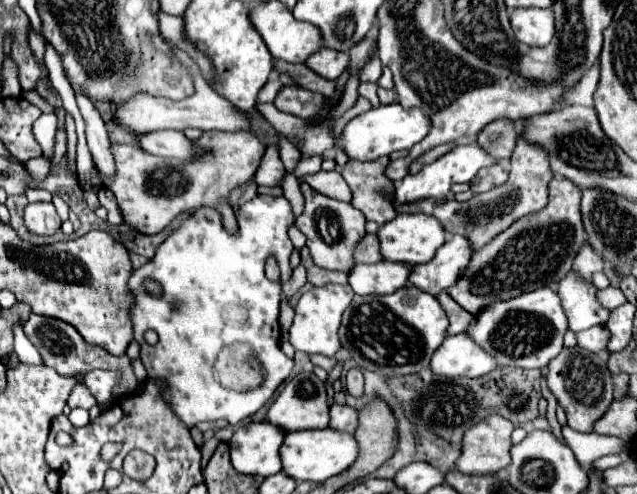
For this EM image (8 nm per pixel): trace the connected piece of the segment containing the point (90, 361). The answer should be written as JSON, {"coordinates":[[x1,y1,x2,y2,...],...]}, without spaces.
{"coordinates":[[32,314,30,320,24,324,24,334,28,336,28,340,38,348,40,356,42,356,42,362,50,368,54,368,58,374,68,374,68,376,74,376,74,374,84,374,88,370,96,370,96,368,102,368,102,370,122,370,122,380,120,384,114,388,114,396,118,394,124,394,124,392,134,392,136,386,138,386,138,380,134,376,134,370,126,368,126,360,128,356,112,356,108,354,104,348,100,346,94,346,94,344,88,344,74,326,70,326,68,322,62,322,62,320,56,320,56,318,46,318,46,316,38,316,38,314]]}

